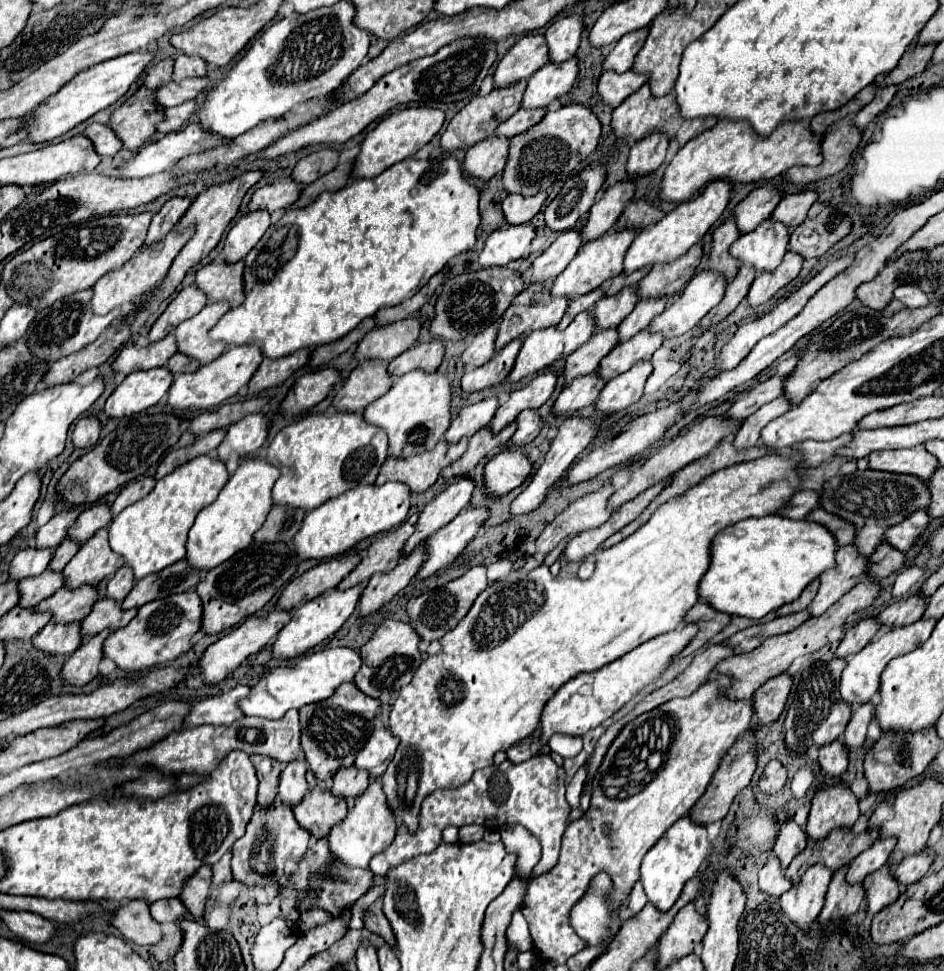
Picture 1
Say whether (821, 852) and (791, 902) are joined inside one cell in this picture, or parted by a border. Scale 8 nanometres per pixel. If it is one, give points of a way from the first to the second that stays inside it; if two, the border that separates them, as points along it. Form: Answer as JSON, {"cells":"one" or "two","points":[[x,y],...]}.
{"cells":"two","points":[[793,886],[798,886],[802,880],[803,872],[806,872],[807,868],[815,864],[822,864],[833,874]]}

